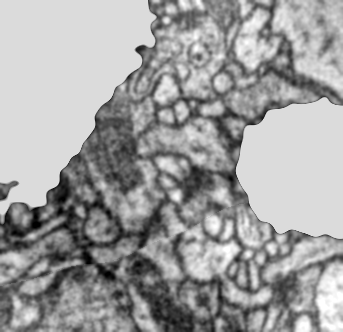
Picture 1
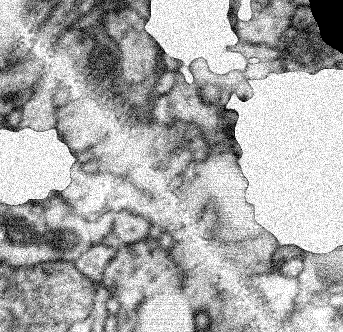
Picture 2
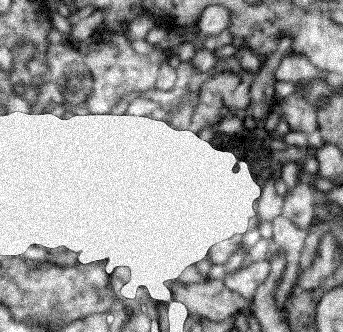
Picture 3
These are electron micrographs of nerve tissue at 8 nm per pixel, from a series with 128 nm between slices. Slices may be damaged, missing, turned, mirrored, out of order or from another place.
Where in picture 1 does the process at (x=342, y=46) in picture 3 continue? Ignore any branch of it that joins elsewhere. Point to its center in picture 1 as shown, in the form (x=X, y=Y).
(x=248, y=44)

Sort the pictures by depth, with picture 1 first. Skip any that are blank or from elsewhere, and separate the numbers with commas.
1, 2, 3

